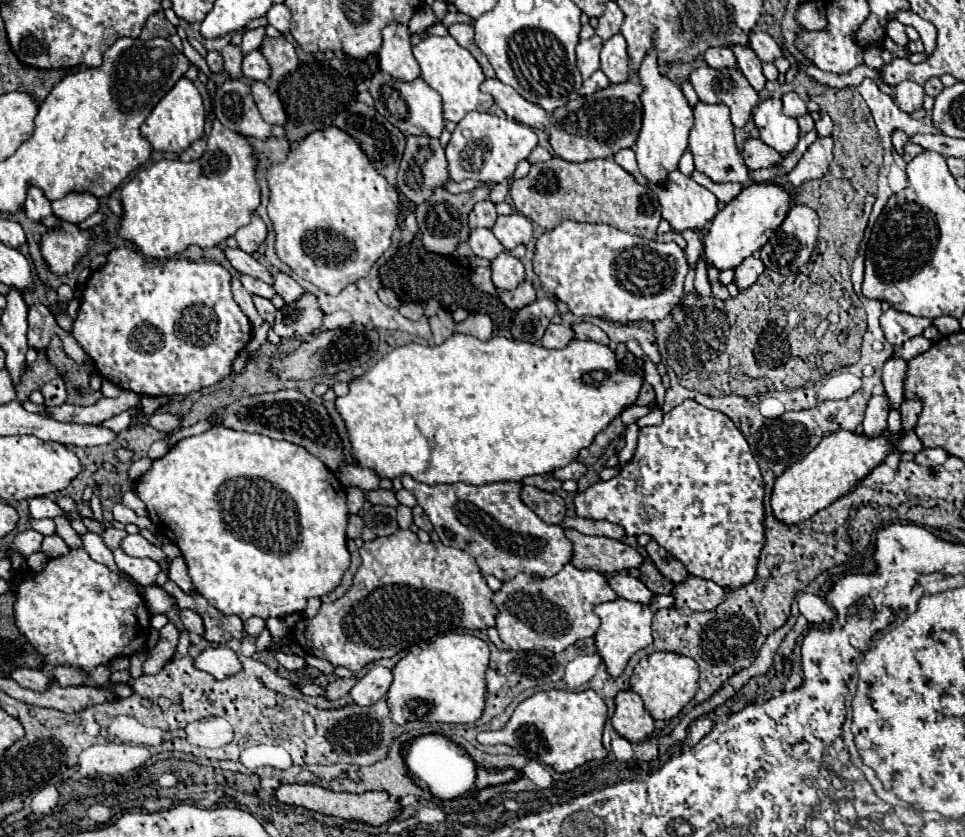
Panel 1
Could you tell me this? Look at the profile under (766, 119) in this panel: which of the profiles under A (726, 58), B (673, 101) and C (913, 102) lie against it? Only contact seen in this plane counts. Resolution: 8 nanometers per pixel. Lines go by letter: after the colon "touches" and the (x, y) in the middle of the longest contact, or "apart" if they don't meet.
A: apart
B: apart
C: apart

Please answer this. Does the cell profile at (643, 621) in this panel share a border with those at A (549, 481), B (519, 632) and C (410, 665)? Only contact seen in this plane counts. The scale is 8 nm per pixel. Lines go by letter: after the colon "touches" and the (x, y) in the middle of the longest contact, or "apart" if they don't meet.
A: apart
B: touches (596, 614)
C: apart

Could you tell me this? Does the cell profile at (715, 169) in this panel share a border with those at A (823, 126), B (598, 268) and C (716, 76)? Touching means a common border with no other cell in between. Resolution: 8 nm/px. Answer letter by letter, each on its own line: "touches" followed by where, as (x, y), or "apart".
A: apart
B: apart
C: touches (725, 106)

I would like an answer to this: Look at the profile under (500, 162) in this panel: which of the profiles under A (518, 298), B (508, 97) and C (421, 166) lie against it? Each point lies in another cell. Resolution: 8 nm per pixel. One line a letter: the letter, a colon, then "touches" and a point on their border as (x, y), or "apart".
A: apart
B: touches (522, 123)
C: touches (446, 163)

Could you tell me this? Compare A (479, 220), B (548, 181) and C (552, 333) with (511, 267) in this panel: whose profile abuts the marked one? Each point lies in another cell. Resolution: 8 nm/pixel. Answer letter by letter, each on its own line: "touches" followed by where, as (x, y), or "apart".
A: apart
B: apart
C: apart

